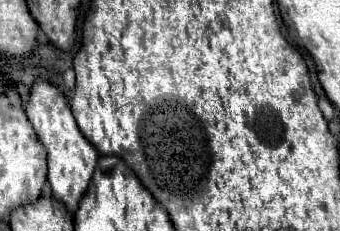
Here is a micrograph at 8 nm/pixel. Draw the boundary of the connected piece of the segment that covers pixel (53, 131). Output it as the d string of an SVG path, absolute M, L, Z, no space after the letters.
M37 79L31 87L31 97L25 105L25 111L37 131L39 141L47 149L47 165L49 165L47 181L53 189L53 195L55 195L55 199L65 203L67 211L73 213L91 181L93 169L99 159L99 151L81 133L65 95L57 89L57 85L49 83L45 79Z

